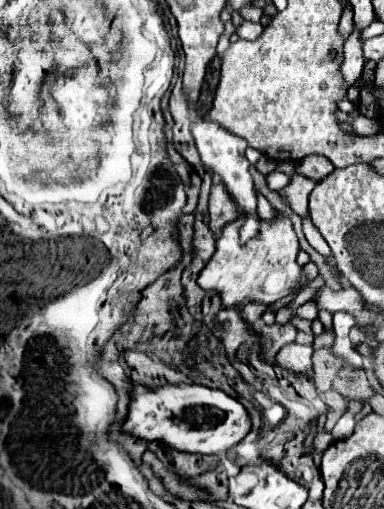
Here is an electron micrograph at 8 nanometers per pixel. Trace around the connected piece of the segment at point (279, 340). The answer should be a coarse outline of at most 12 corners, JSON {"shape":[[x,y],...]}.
{"shape":[[263,321],[253,323],[253,331],[265,337],[265,359],[273,363],[275,353],[293,343],[297,327]]}

